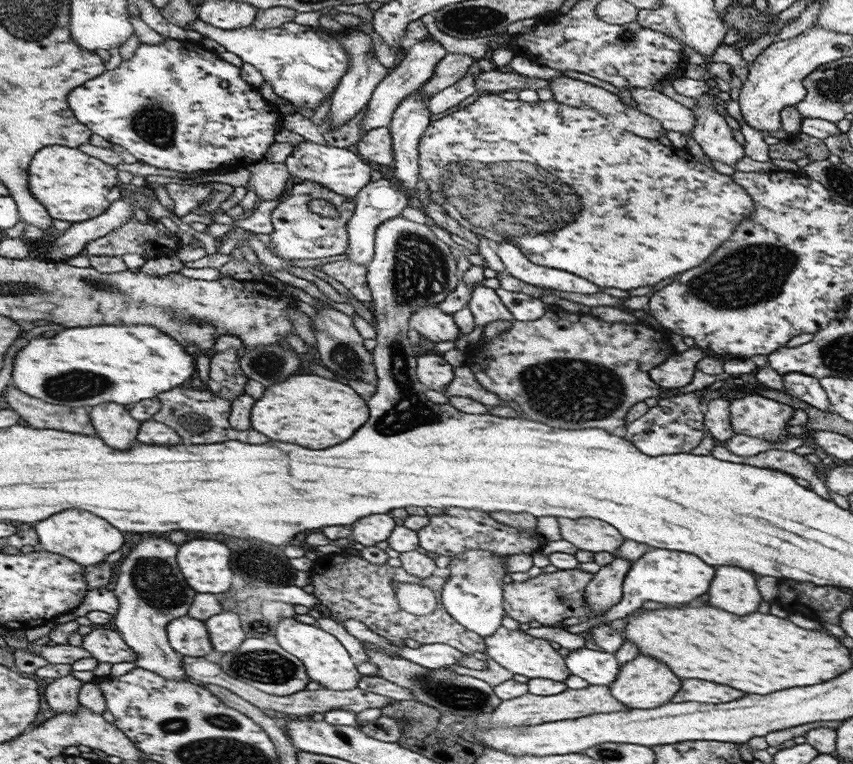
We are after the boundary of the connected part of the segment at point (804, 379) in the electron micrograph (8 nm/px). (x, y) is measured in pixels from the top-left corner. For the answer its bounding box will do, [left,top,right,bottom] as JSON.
[781,372,832,412]

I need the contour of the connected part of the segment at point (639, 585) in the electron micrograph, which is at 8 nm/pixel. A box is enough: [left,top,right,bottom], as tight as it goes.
[563,548,714,635]

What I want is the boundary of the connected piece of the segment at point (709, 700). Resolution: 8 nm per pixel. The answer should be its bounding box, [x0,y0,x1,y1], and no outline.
[672,679,744,704]

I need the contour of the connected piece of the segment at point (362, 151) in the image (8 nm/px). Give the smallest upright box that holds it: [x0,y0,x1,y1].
[353,127,393,169]

